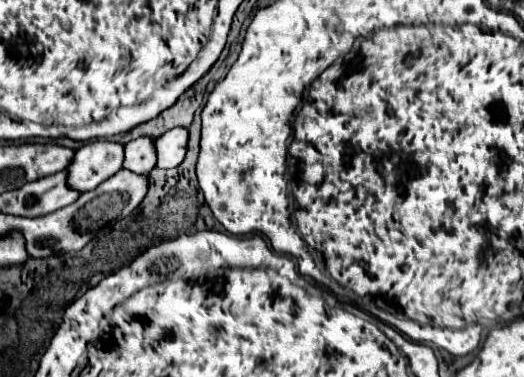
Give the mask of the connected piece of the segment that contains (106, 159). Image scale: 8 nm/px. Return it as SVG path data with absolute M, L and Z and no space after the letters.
M90 142L78 148L68 170L68 186L88 192L122 168L124 146L116 142Z

